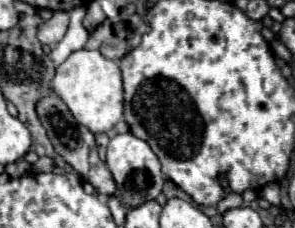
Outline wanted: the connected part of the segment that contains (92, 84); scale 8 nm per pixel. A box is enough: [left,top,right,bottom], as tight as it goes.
[53,51,123,133]

